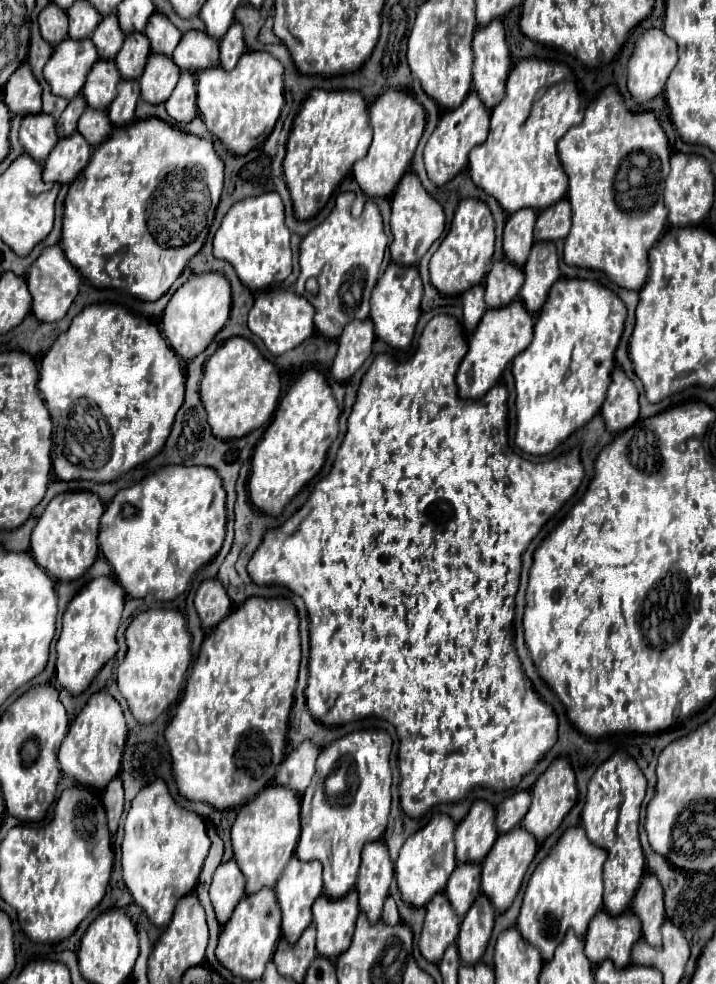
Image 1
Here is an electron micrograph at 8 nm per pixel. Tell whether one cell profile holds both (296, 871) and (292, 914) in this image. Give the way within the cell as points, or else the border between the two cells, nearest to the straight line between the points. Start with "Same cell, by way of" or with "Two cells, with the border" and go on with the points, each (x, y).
Same cell, by way of (292, 878), (296, 906)

